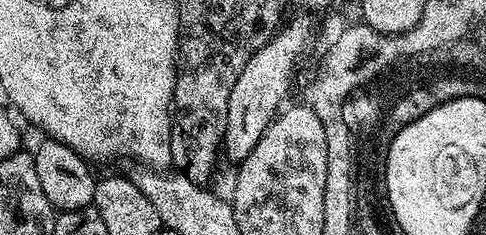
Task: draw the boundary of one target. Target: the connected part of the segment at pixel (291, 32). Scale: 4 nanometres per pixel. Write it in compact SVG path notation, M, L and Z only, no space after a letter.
M306 16L296 17L290 26L281 27L277 34L265 43L252 58L244 64L244 69L237 76L236 82L232 86L231 95L228 98L228 115L225 122L225 134L222 137L223 153L234 161L234 164L240 164L247 158L249 152L252 152L256 144L259 143L260 136L267 130L270 123L274 121L277 114L281 111L288 92L293 89L292 80L296 74L298 64L305 56L312 44L314 28L311 20Z

